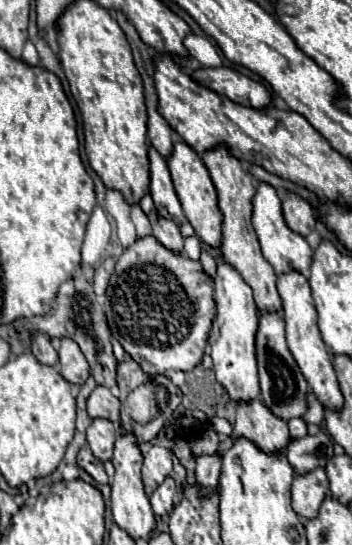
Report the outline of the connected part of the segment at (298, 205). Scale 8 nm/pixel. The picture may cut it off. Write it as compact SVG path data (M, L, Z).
M286 192L286 198L282 202L282 212L286 218L286 224L290 226L290 230L308 236L316 224L316 214L312 210L312 206L300 198L294 192Z

